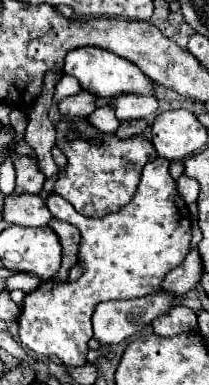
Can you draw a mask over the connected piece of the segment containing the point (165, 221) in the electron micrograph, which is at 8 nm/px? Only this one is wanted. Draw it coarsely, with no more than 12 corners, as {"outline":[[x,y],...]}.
{"outline":[[166,158],[98,220],[58,194],[84,274],[26,294],[20,344],[86,364],[96,304],[160,292],[190,252]]}

